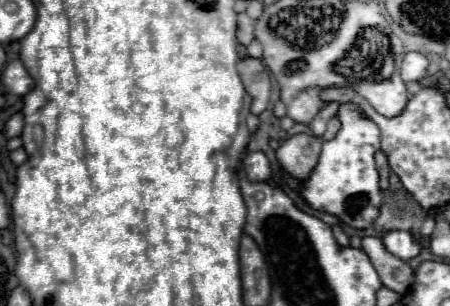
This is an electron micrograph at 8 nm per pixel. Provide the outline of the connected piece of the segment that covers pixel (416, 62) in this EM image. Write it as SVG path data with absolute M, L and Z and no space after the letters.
M407 53L403 59L403 67L401 67L401 77L405 83L409 81L419 81L425 77L427 71L427 59L421 53Z

